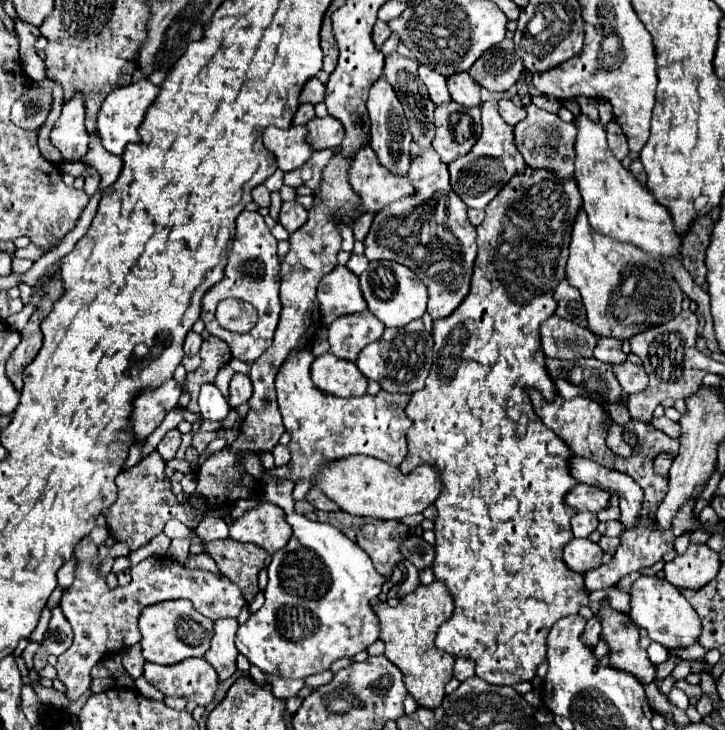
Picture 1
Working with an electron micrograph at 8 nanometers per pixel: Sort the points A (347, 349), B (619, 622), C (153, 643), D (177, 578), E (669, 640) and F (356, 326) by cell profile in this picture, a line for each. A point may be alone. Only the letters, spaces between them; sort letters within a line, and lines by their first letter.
A F
B
C
D
E

